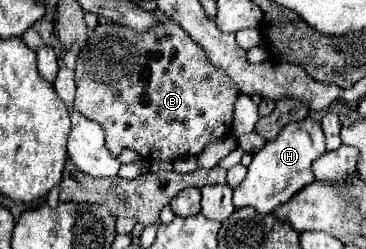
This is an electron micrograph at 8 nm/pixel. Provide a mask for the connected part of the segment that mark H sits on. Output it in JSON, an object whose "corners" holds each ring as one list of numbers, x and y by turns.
{"corners":[[304,118,300,122,286,124,272,142,266,142,266,146,254,154,244,182,234,188,234,206,252,206,260,214,270,214,276,206,288,202,298,190,314,182,312,162,324,152,324,132,316,120]]}

